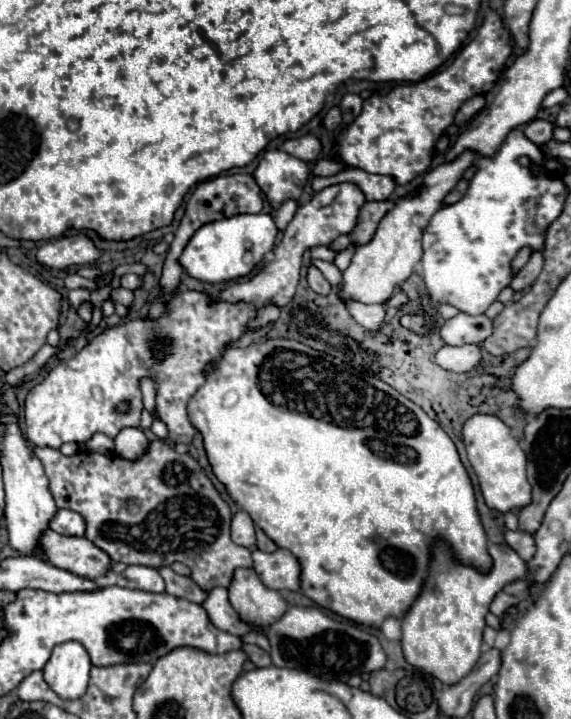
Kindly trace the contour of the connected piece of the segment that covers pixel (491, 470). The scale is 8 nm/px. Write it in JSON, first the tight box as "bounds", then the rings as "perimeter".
{"bounds":[462,415,530,513],"perimeter":[[[474,415],[464,423],[462,435],[468,461],[476,471],[486,505],[500,513],[524,509],[524,505],[528,505],[530,501],[530,485],[526,479],[526,457],[518,439],[512,437],[510,429],[498,417]]]}

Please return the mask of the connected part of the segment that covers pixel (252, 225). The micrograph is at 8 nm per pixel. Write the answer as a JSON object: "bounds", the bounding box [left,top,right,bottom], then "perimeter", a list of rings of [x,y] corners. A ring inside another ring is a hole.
{"bounds":[180,213,278,283],"perimeter":[[[268,213],[236,215],[222,221],[206,223],[188,241],[180,257],[180,263],[184,265],[190,277],[200,279],[204,283],[232,281],[248,275],[262,261],[262,257],[274,247],[276,235],[278,235],[278,229]]]}

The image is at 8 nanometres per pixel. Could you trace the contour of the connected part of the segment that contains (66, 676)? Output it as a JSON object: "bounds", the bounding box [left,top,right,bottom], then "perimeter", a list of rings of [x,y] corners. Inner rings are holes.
{"bounds":[44,641,92,699],"perimeter":[[[66,641],[52,649],[52,657],[44,667],[44,679],[62,699],[82,697],[90,679],[92,661],[78,641]]]}

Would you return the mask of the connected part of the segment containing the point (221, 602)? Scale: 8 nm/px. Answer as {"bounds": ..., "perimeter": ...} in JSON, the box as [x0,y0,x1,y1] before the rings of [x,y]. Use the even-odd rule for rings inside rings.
{"bounds":[202,587,256,635],"perimeter":[[[224,587],[212,589],[202,607],[206,609],[212,623],[222,631],[228,631],[232,635],[246,635],[246,631],[256,631],[254,625],[242,621],[240,615],[232,609],[232,605],[228,603],[228,591]]]}

